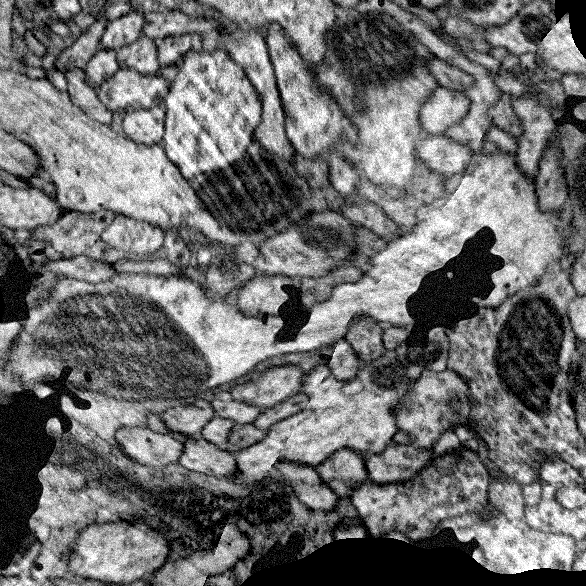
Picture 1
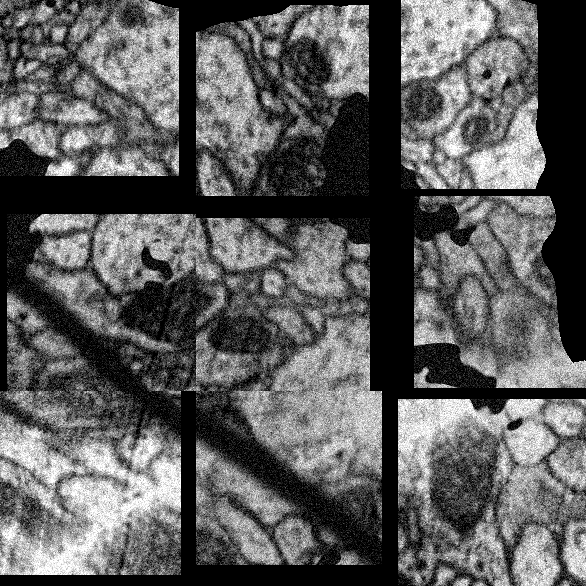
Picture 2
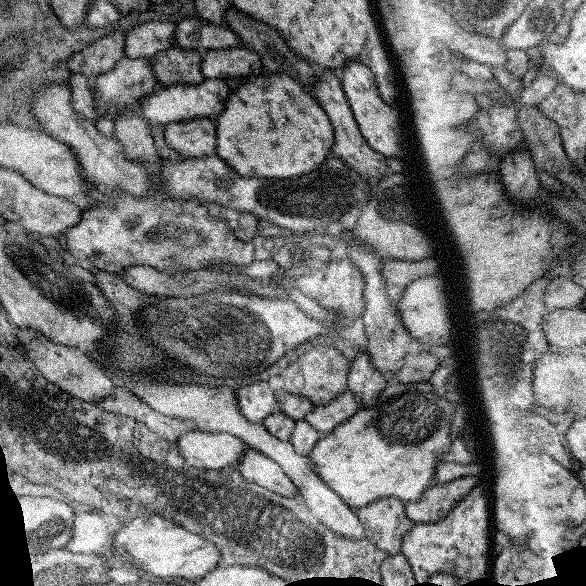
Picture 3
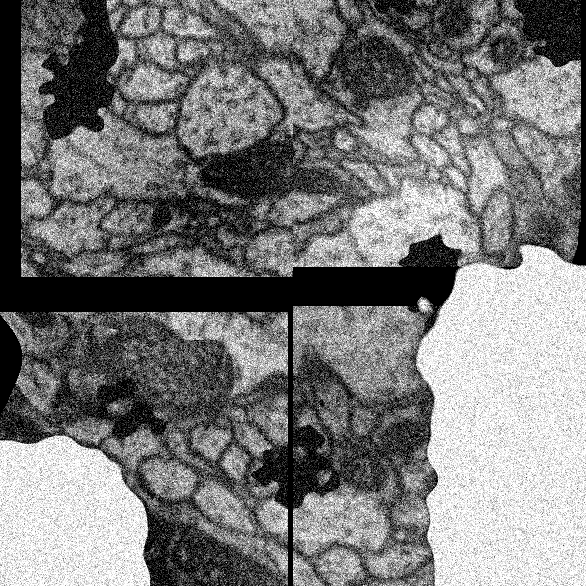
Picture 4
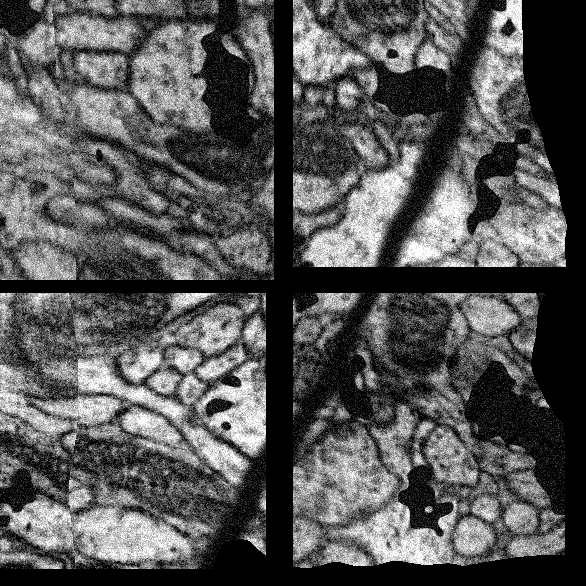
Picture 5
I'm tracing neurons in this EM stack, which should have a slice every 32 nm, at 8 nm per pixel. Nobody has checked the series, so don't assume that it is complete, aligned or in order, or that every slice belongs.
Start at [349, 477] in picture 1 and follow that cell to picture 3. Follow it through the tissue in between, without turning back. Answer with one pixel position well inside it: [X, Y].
[385, 522]

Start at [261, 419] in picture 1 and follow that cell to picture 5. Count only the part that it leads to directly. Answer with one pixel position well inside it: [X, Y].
[214, 368]

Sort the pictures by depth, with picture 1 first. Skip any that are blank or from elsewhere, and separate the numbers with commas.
1, 4, 2, 5, 3

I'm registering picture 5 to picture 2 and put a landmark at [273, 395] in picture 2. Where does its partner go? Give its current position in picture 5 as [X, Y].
[331, 260]

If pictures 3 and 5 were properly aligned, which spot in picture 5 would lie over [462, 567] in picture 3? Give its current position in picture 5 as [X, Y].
[332, 513]

